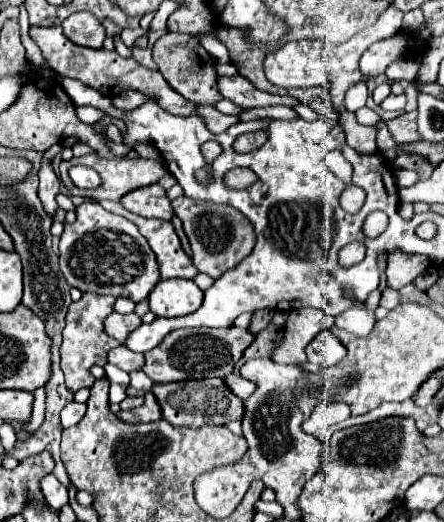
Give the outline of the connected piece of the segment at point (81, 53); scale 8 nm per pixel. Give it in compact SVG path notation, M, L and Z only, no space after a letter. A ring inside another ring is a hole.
M30 26L30 38L40 46L44 58L48 60L50 68L60 74L60 76L68 76L68 78L76 78L100 92L104 92L104 96L118 96L124 90L136 90L146 94L148 98L158 100L158 104L174 114L174 116L192 116L192 114L200 114L208 126L208 130L212 134L220 134L226 128L230 128L232 124L238 122L236 116L226 116L222 112L218 112L214 106L202 106L202 104L192 104L188 102L184 96L180 96L176 90L172 90L166 82L162 74L158 70L150 70L138 64L136 60L126 60L122 56L118 56L118 52L110 52L110 50L92 50L92 48L84 48L84 46L76 46L72 44L64 32L62 26L50 26L50 28L42 28L42 26Z

